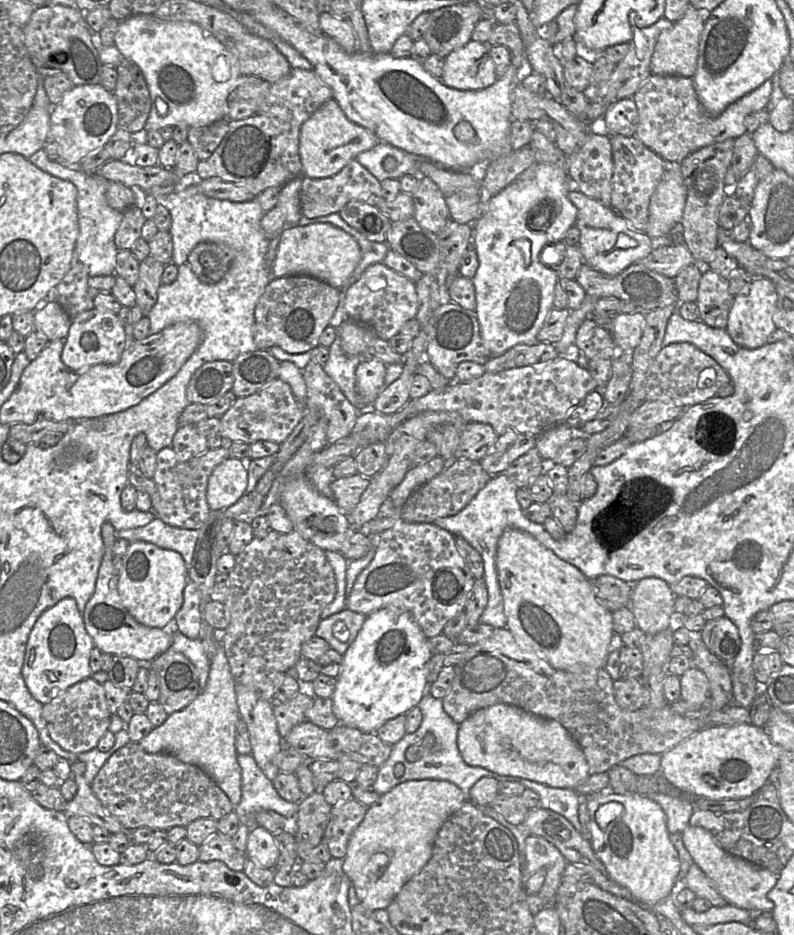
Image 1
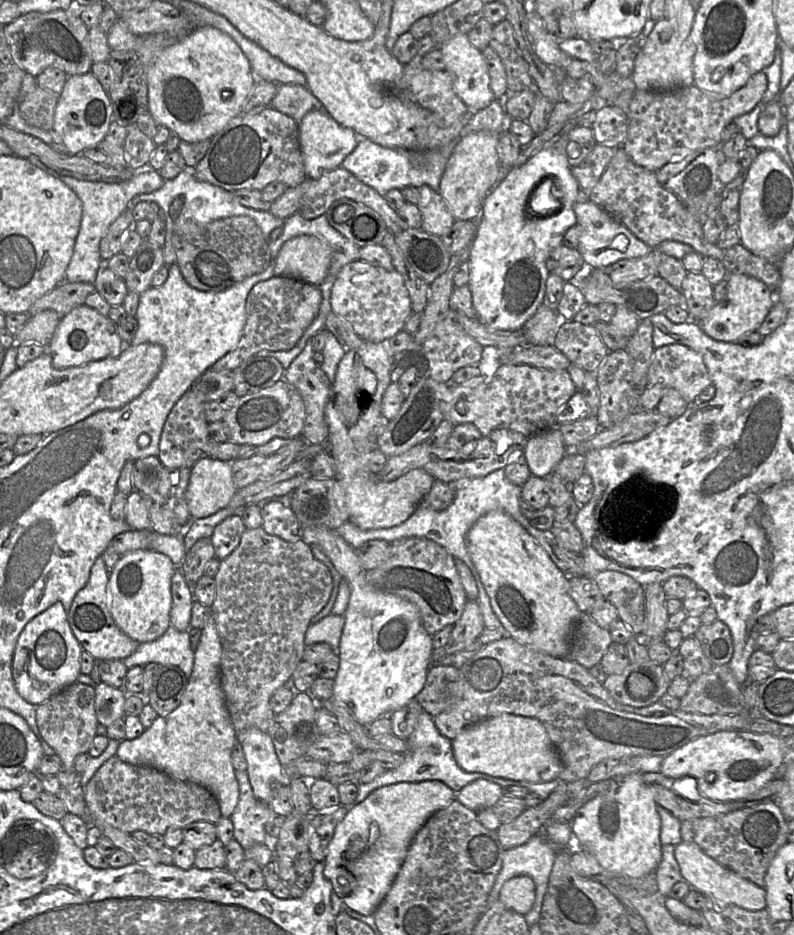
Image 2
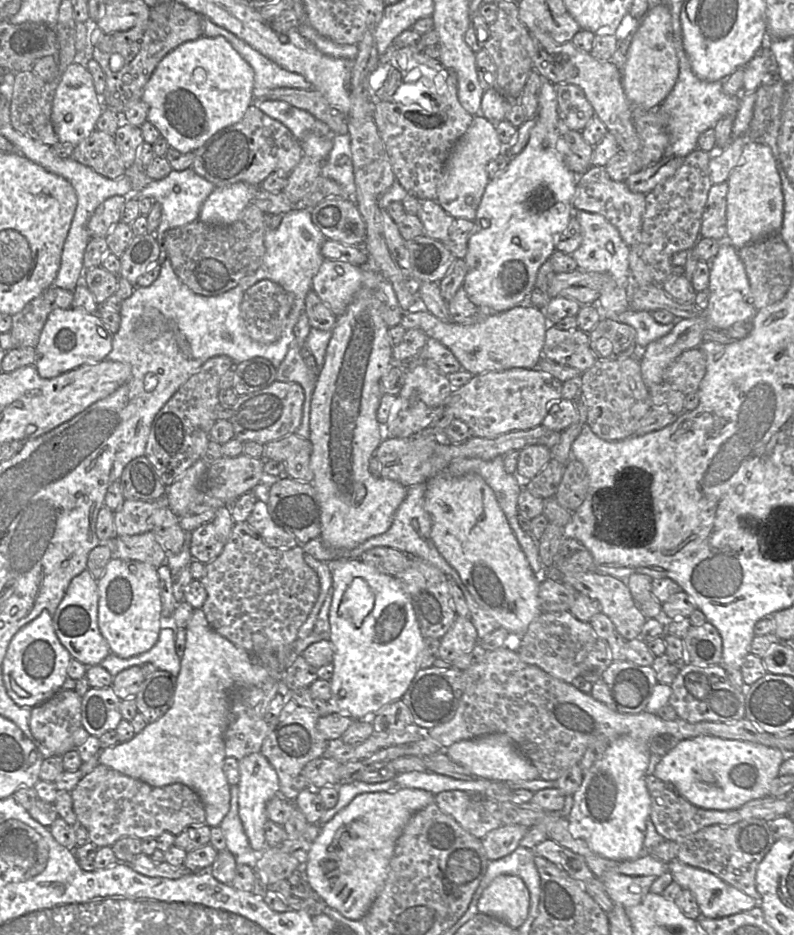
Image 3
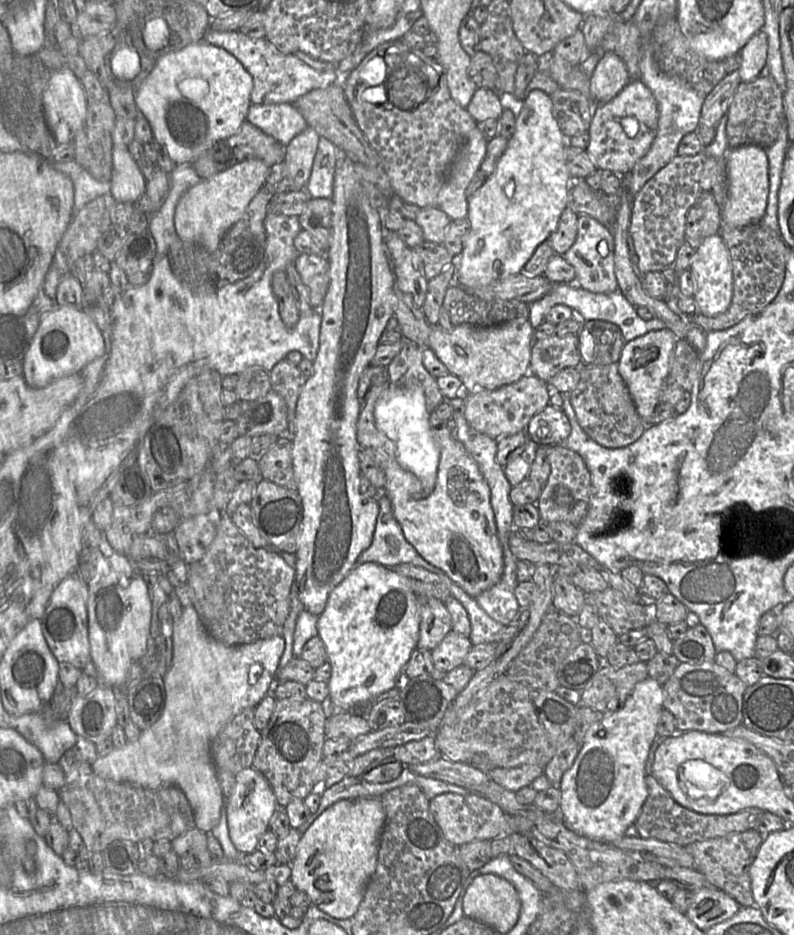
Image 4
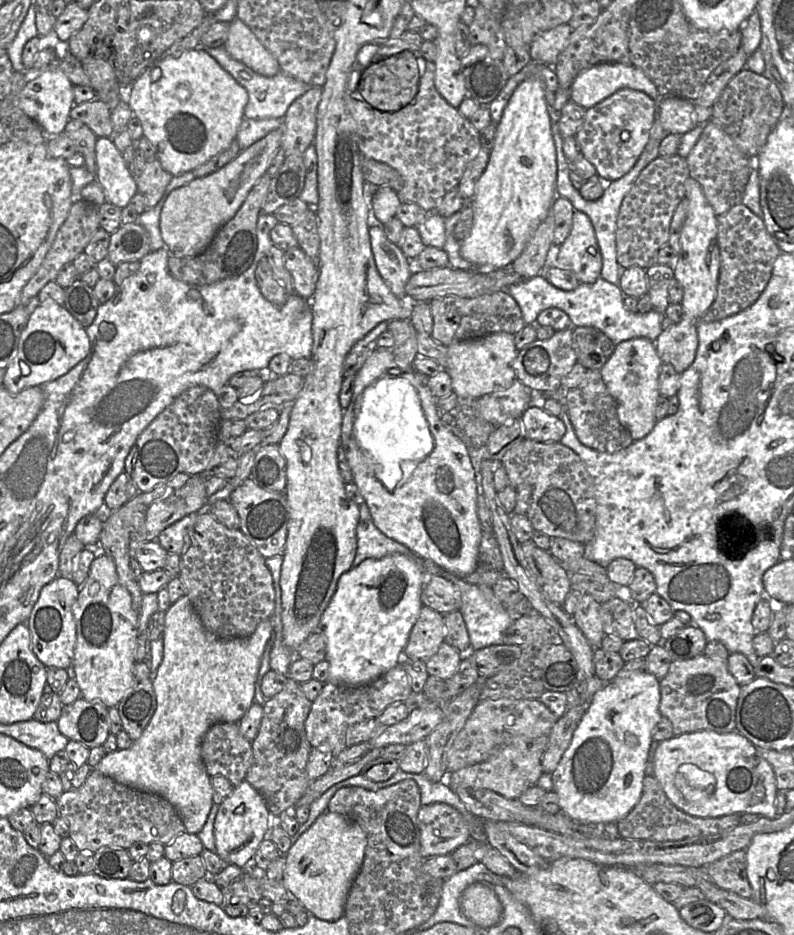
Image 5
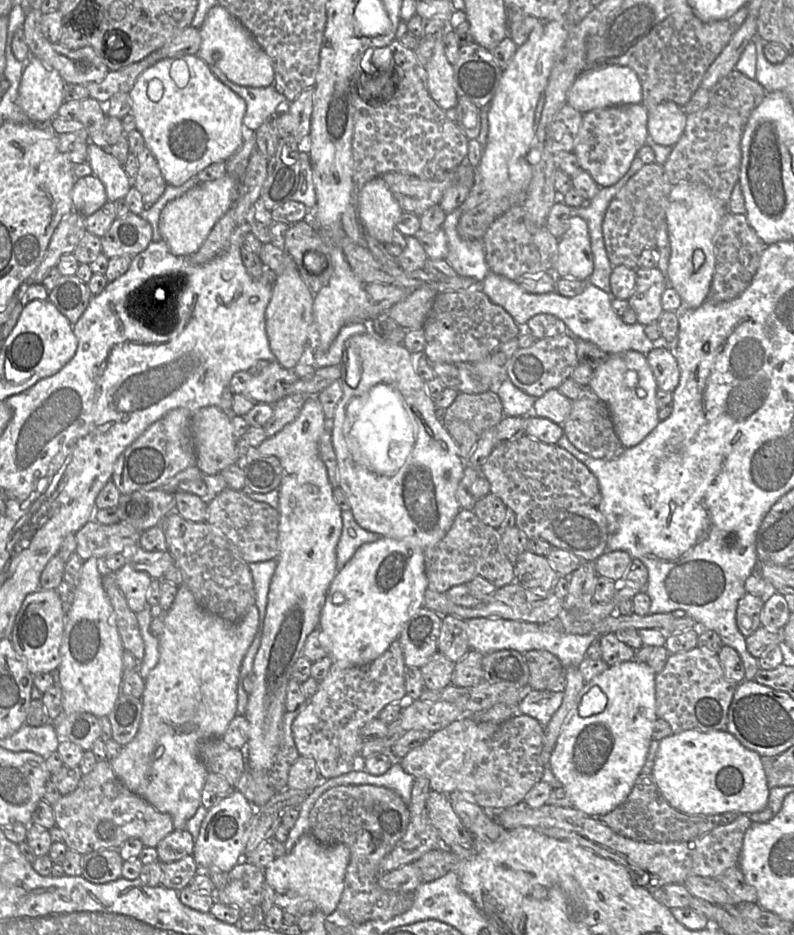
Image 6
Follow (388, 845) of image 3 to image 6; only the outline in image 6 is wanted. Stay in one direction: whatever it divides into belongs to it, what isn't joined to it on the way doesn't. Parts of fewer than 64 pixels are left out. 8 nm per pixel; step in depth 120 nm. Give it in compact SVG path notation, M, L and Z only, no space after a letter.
M310 832L305 833L283 857L275 858L263 869L265 882L276 893L297 893L311 899L317 911L326 915L338 907L344 889L344 878L350 860L350 850L343 844L326 846L320 844Z

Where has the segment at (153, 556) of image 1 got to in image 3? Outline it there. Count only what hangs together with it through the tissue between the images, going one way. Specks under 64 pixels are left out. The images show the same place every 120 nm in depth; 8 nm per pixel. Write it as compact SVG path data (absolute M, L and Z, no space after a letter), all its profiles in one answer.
M112 558L103 576L97 580L98 626L110 647L111 654L121 658L130 658L147 652L156 644L161 630L160 618L162 615L160 578L157 569L149 563Z

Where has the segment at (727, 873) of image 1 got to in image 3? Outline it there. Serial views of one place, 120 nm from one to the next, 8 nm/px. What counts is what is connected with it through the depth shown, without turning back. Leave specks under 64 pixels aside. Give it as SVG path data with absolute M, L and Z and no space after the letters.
M677 858L668 865L673 881L695 897L702 916L717 919L757 906L755 899L708 871L684 864Z

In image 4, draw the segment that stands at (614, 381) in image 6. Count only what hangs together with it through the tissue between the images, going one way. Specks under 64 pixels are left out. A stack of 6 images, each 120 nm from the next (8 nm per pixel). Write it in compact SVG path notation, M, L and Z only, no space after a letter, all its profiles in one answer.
M670 329L650 331L627 342L617 362L618 371L623 378L636 410L648 426L655 407L660 402L662 389L672 366L672 352L678 336Z

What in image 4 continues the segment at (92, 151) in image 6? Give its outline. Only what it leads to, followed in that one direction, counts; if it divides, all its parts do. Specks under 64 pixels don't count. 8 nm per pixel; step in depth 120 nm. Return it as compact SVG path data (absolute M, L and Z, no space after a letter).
M113 147L110 193L116 202L133 203L146 191L146 179L127 149Z

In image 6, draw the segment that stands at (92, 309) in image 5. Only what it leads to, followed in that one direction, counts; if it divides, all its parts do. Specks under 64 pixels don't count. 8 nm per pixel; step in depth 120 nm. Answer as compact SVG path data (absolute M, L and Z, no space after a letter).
M61 275L49 291L48 300L74 325L89 306L92 297L88 285L76 275Z

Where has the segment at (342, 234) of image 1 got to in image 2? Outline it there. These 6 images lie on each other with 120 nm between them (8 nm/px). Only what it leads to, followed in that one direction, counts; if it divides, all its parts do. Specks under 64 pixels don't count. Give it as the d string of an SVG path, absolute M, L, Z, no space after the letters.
M310 235L286 241L274 268L275 276L291 276L319 286L327 277L331 251L326 242Z

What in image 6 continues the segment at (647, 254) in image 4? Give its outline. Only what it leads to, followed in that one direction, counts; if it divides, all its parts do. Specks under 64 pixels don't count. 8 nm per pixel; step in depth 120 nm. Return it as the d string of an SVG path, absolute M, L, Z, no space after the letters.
M654 162L644 164L613 197L602 223L605 248L613 267L624 265L637 269L641 253L656 247L657 231L666 217L672 186L663 165Z

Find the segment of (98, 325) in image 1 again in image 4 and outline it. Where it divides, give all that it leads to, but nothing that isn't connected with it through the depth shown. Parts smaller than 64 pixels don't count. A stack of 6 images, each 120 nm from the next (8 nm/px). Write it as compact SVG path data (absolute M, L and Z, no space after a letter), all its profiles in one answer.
M58 305L40 317L38 329L22 361L23 375L28 386L45 387L57 379L79 373L104 352L102 331L92 318L79 309Z

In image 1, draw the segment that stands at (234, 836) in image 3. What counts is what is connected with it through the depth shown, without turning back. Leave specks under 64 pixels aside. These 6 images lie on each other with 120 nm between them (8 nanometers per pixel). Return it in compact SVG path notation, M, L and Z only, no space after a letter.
M252 754L238 755L242 770L242 799L235 812L241 824L254 826L255 815L263 810L274 811L293 821L299 809L299 803L284 800L270 780L256 763Z

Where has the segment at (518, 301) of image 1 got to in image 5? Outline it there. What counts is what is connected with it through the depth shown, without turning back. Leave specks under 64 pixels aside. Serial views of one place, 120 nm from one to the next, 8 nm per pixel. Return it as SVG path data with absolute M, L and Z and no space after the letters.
M527 79L515 89L500 121L496 125L493 148L473 197L468 201L473 211L473 224L460 247L461 256L477 269L511 268L521 255L539 224L547 217L556 198L557 157L543 83Z

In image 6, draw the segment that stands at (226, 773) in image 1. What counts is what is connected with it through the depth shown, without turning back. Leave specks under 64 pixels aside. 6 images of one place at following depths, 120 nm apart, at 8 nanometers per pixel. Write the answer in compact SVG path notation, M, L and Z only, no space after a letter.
M186 584L179 586L175 601L165 615L164 629L162 634L159 636L160 659L156 667L146 678L145 689L141 697L143 709L139 731L130 743L128 743L126 746L123 746L121 753L115 759L109 762L115 775L125 787L127 787L131 792L144 798L159 812L167 813L172 817L173 826L176 830L186 830L188 821L195 815L197 809L201 806L202 790L210 772L199 757L199 745L206 739L222 738L230 722L237 715L237 689L240 680L240 668L242 661L258 632L259 625L259 611L255 605L248 609L246 615L240 621L230 622L203 610L198 605L193 593Z

